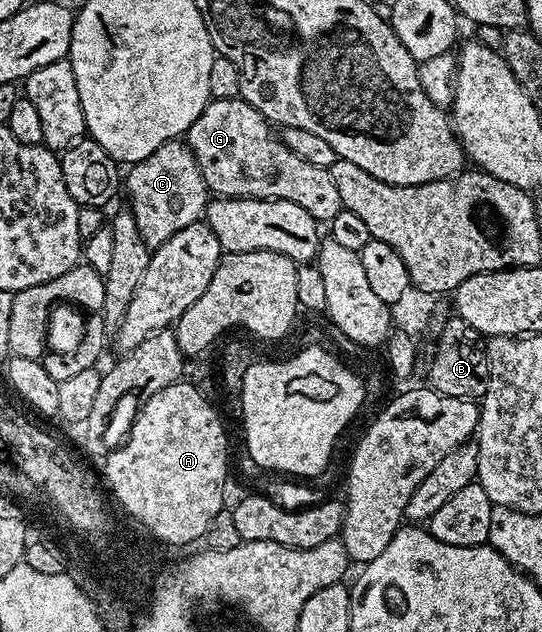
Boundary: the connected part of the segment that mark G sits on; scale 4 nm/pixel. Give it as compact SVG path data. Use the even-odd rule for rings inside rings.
M212 98L201 116L193 120L186 132L185 141L193 152L201 168L201 176L212 195L221 198L289 200L293 204L301 204L301 208L305 208L305 212L309 212L309 216L313 216L320 224L331 223L333 216L344 210L341 192L337 192L337 184L333 184L330 169L309 164L309 160L297 156L297 152L283 143L282 137L276 133L265 115L257 112L257 108L253 108L253 104L249 104L244 98Z

